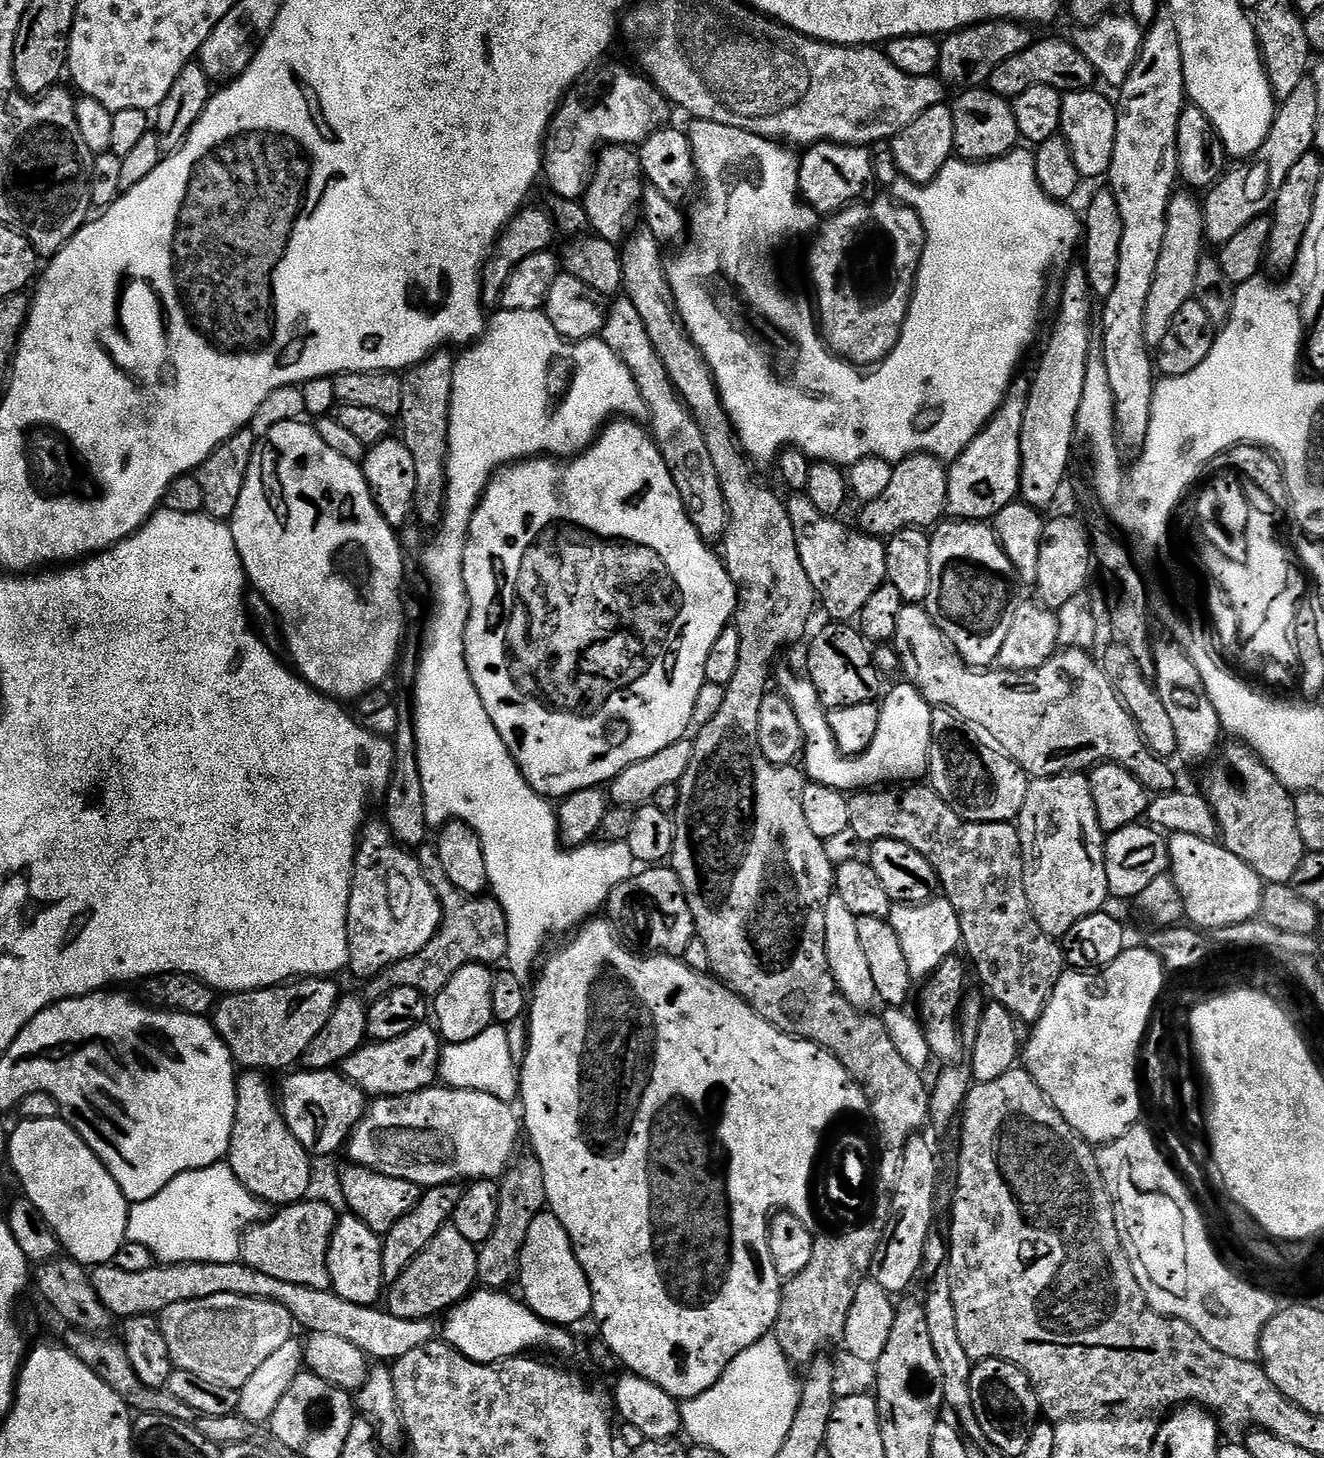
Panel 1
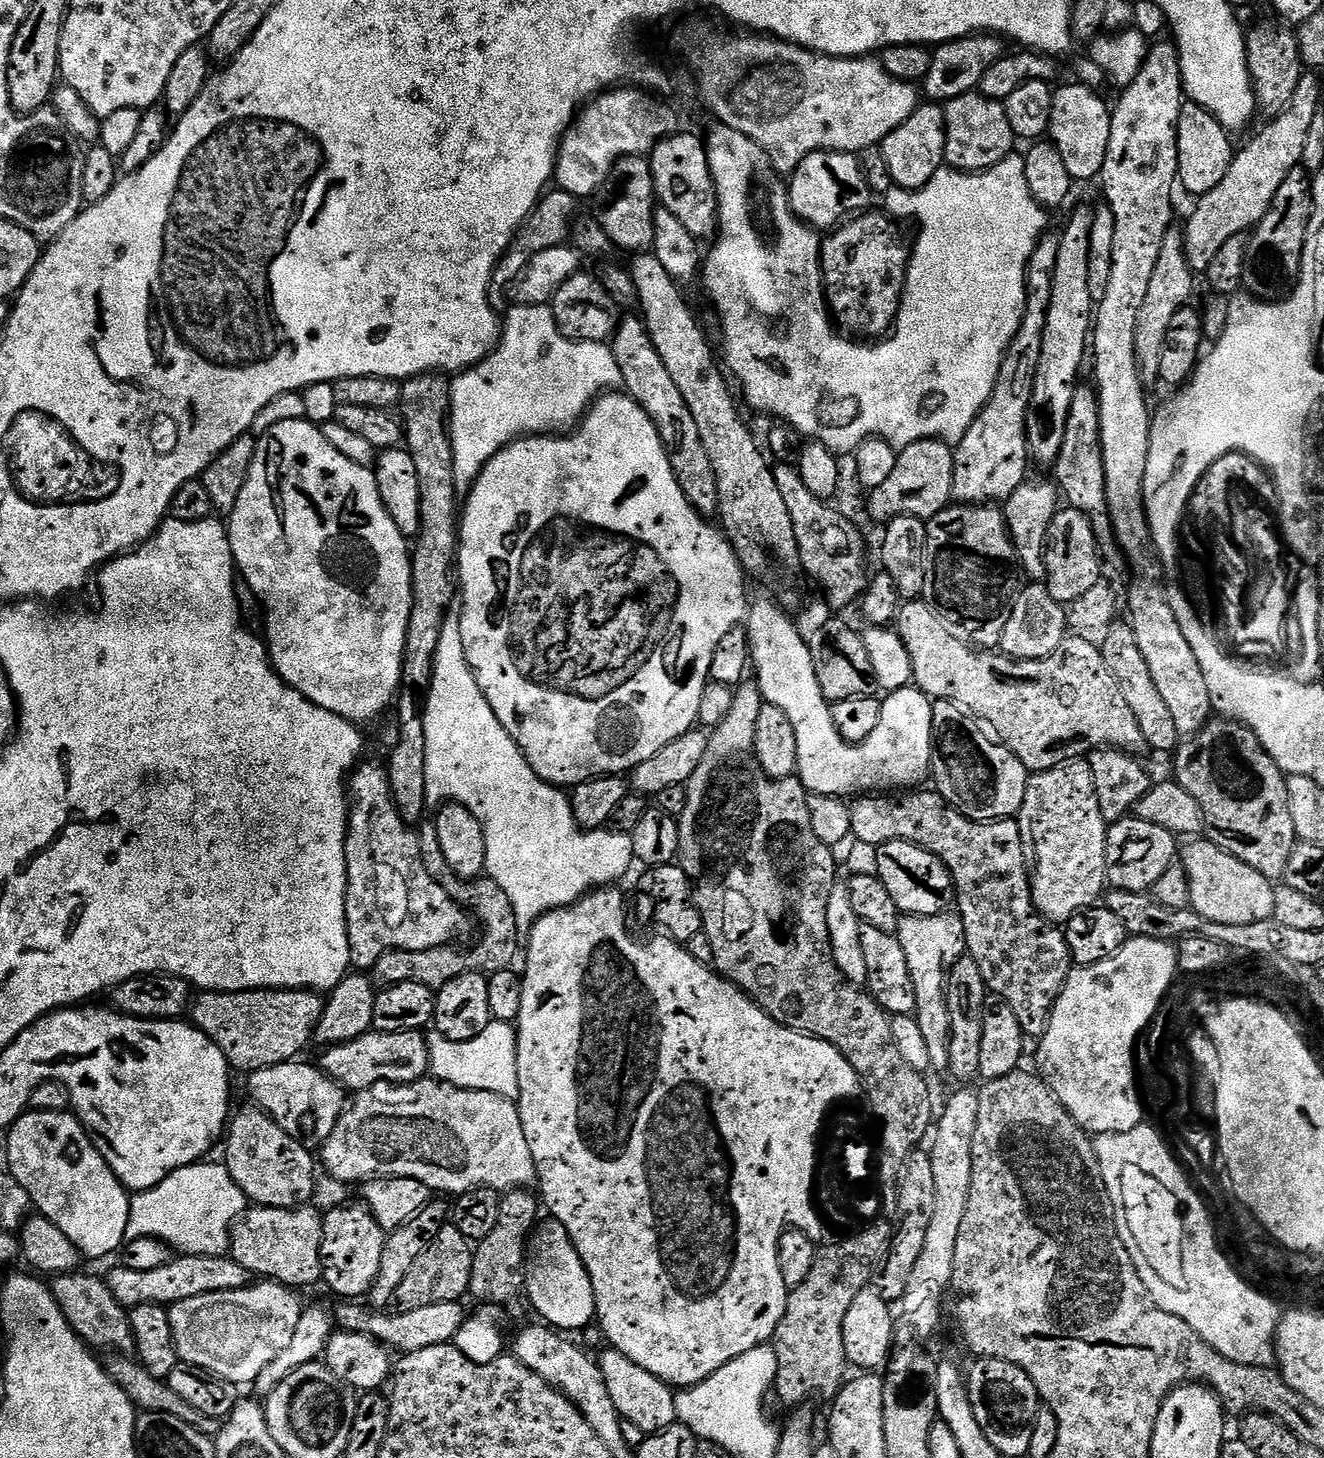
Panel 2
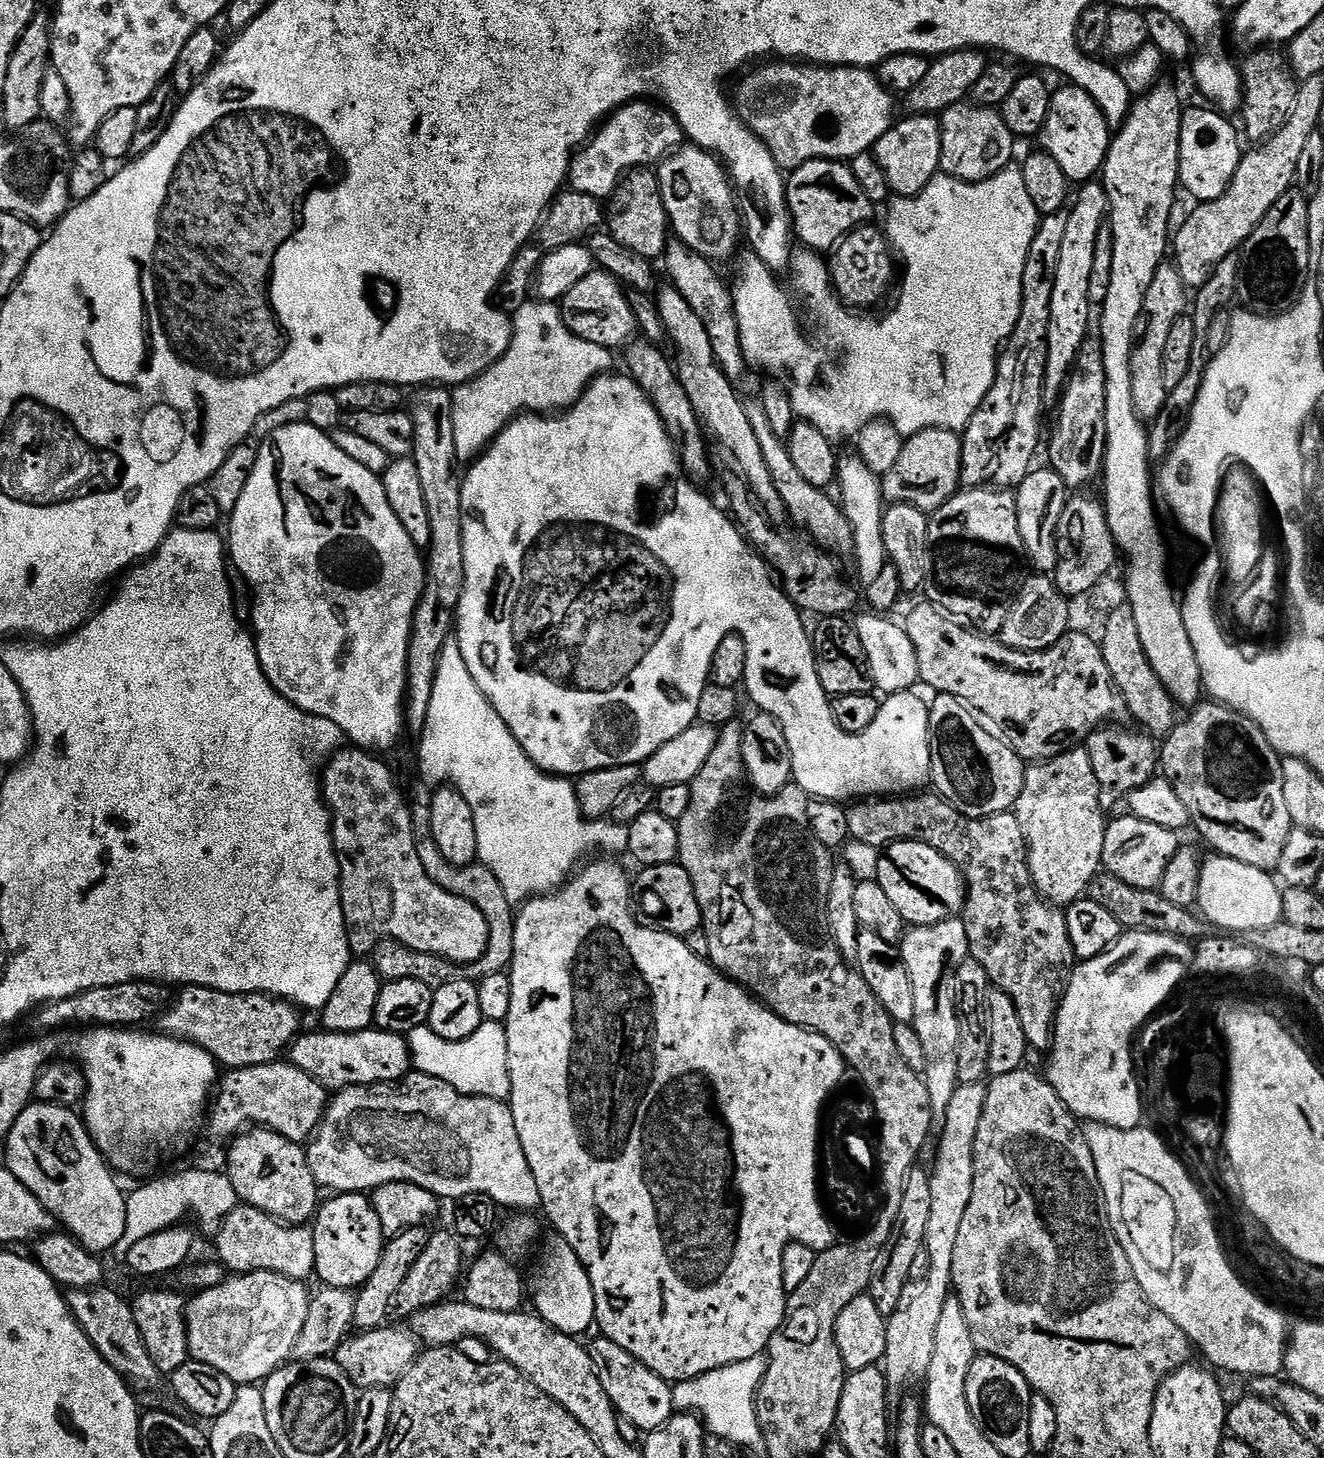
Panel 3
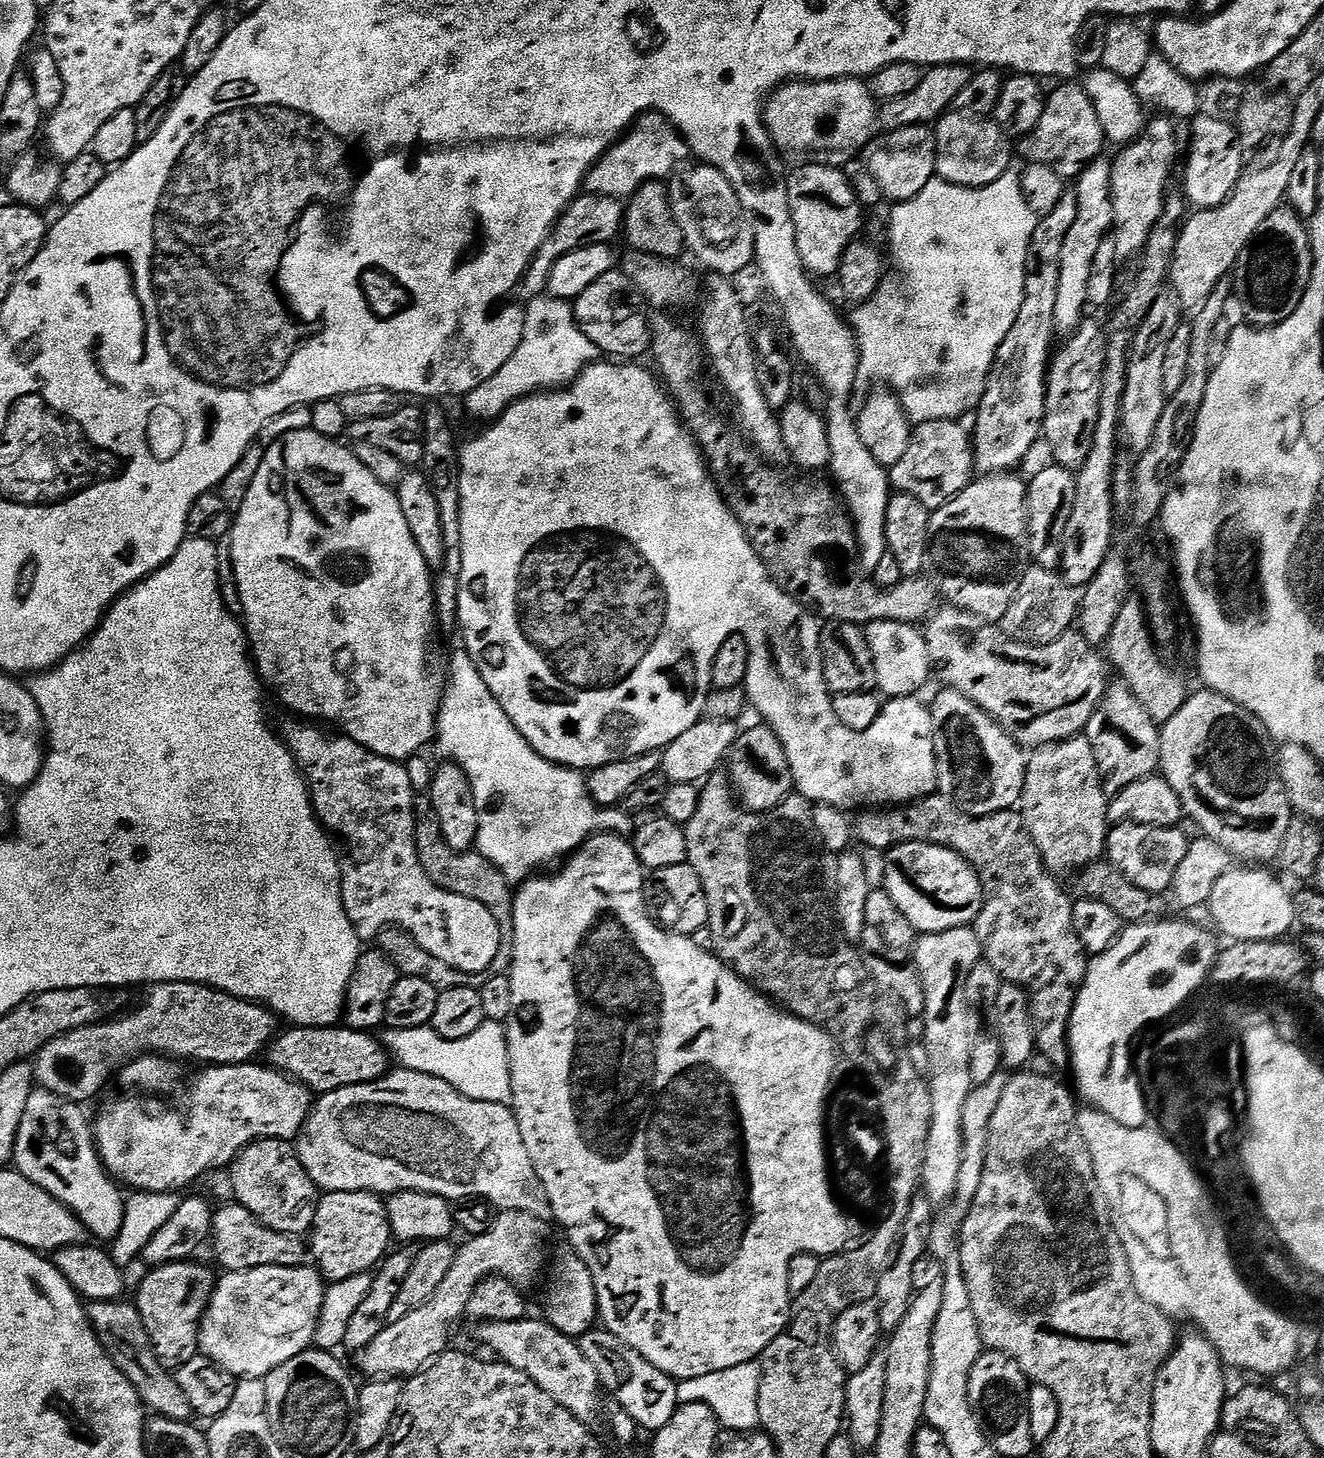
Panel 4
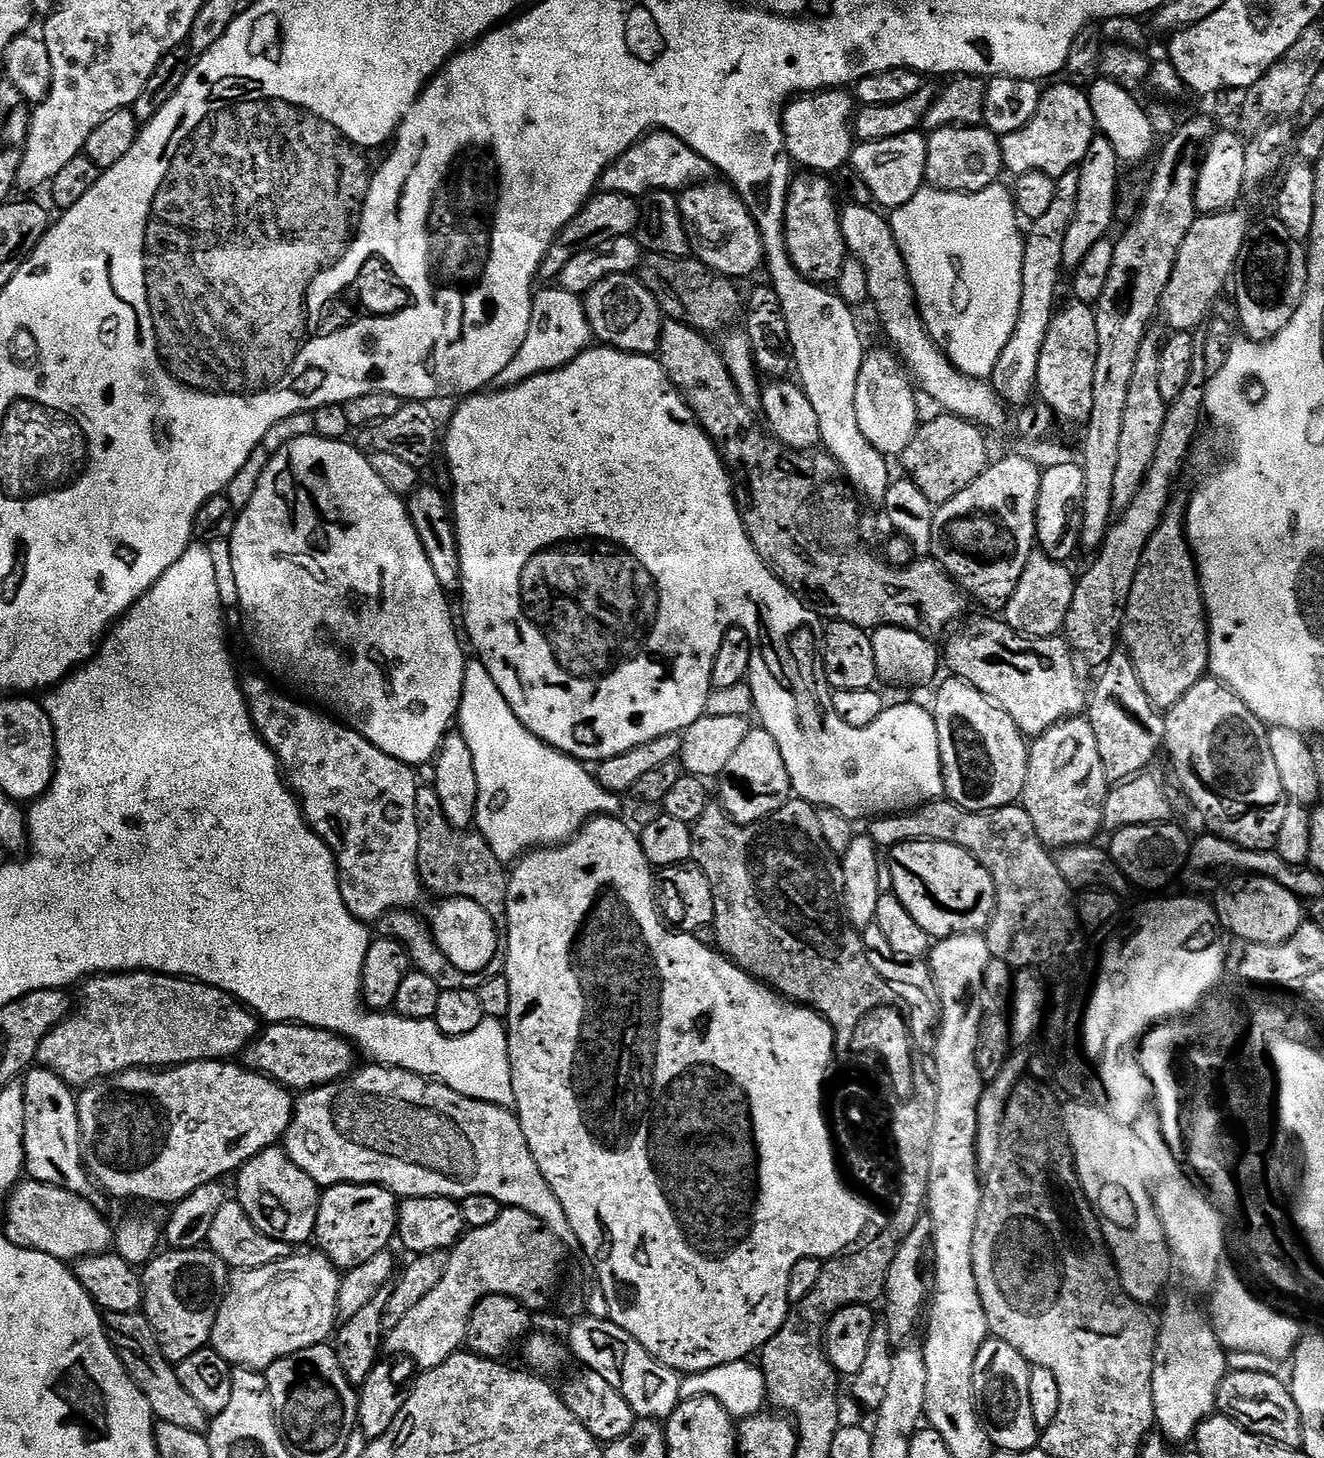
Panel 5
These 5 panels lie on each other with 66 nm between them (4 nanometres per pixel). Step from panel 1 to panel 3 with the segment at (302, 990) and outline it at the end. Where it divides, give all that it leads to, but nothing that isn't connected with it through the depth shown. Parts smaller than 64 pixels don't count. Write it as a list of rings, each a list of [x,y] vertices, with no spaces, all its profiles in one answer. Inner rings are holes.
[[[189,984],[181,987],[175,993],[174,999],[169,1003],[166,1011],[159,1017],[158,1025],[161,1033],[175,1036],[177,1040],[189,1040],[191,1044],[202,1046],[202,1050],[209,1052],[216,1059],[217,1065],[225,1069],[253,1068],[263,1064],[274,1064],[281,1059],[280,1056],[289,1051],[293,1040],[301,1035],[300,1016],[296,1005],[275,996],[265,996],[263,992],[250,994],[226,994],[222,990],[210,990],[202,986]]]

